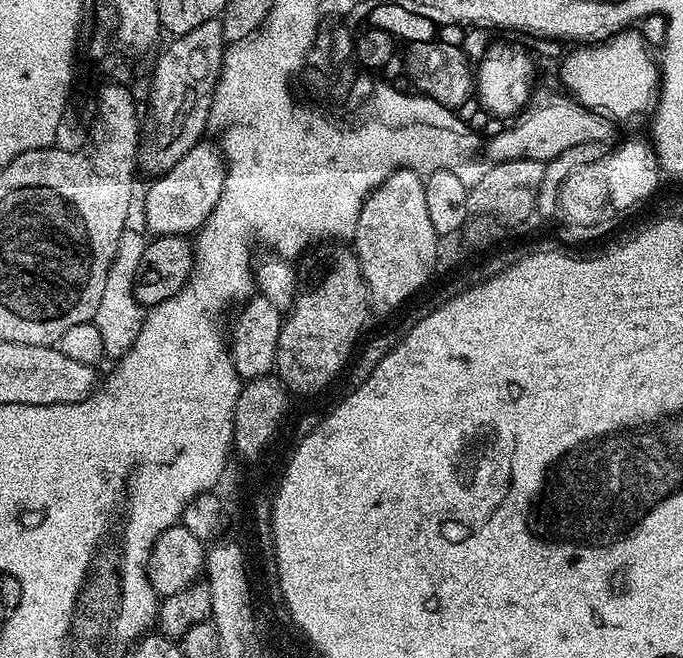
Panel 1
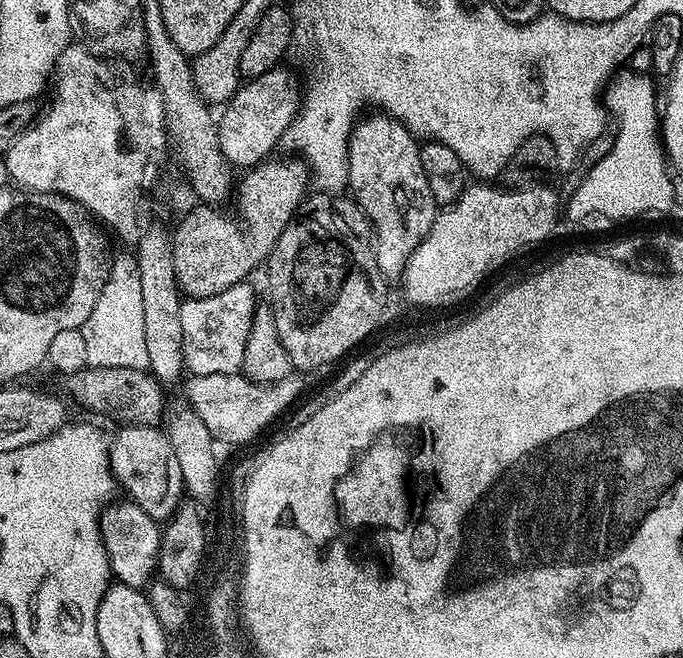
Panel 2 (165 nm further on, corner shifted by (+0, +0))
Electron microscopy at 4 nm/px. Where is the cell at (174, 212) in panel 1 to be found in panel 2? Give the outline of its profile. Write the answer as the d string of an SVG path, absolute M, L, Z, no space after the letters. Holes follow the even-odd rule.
M284 66L271 68L253 80L244 80L219 113L217 132L221 154L229 165L237 164L247 170L261 160L267 160L283 141L286 130L299 112L302 103L302 84Z

